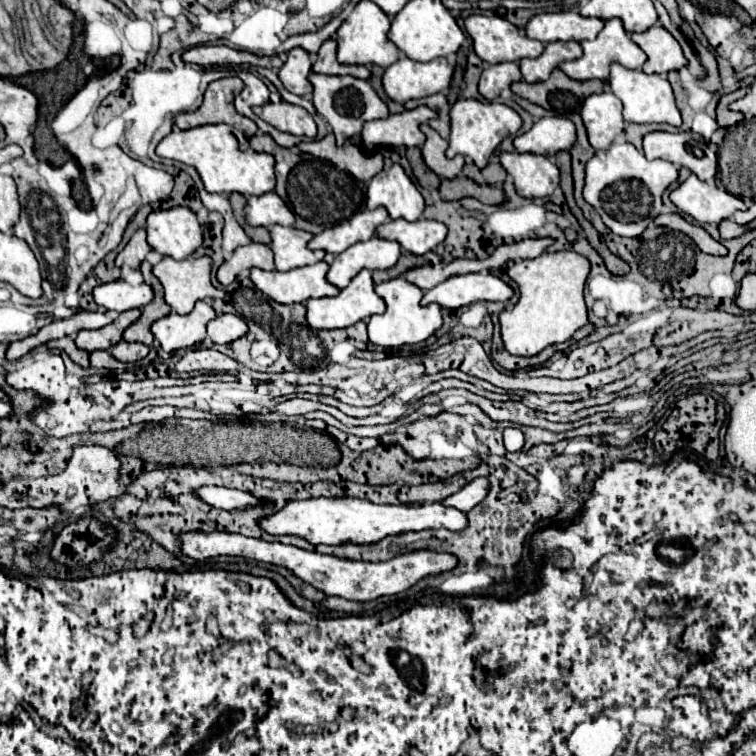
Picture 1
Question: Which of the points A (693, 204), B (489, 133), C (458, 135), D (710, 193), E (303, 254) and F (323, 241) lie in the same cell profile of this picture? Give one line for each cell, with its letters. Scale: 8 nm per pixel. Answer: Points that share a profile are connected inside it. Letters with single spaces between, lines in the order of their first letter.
A D
B C
E
F

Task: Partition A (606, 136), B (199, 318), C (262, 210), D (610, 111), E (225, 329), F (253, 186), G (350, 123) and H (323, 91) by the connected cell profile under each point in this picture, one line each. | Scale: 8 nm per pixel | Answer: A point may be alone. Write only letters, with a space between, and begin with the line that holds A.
A D
B
C
E
F
G H

